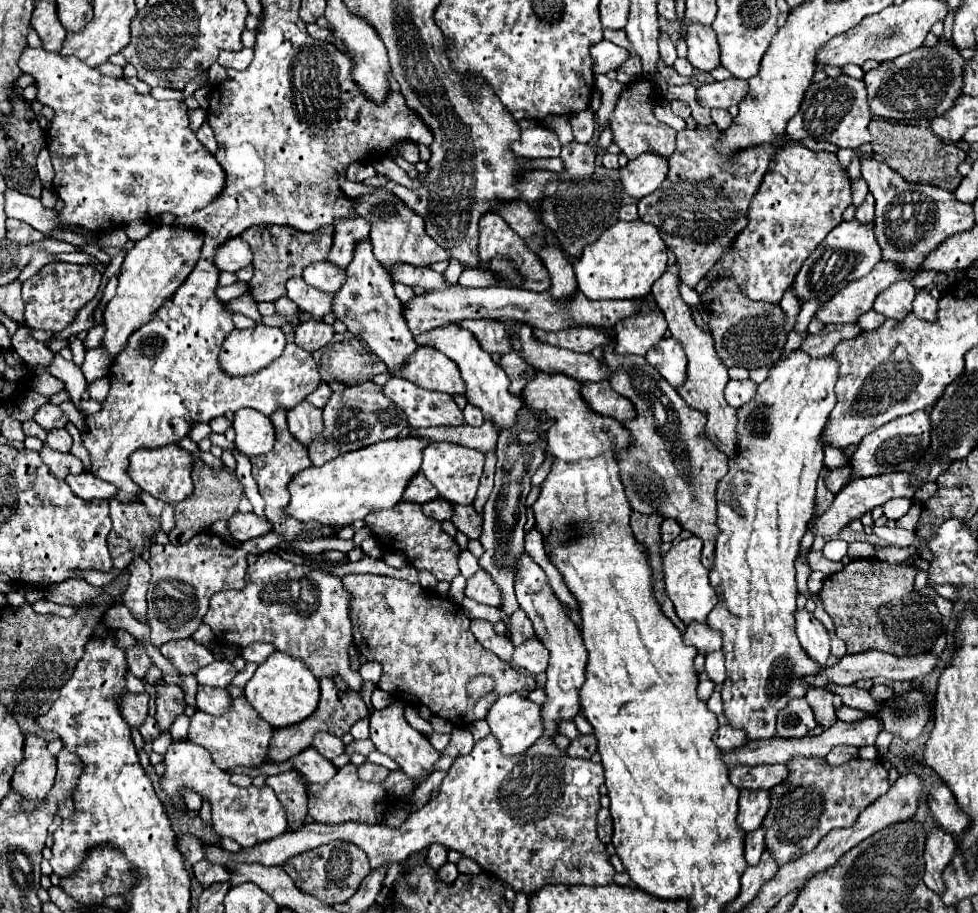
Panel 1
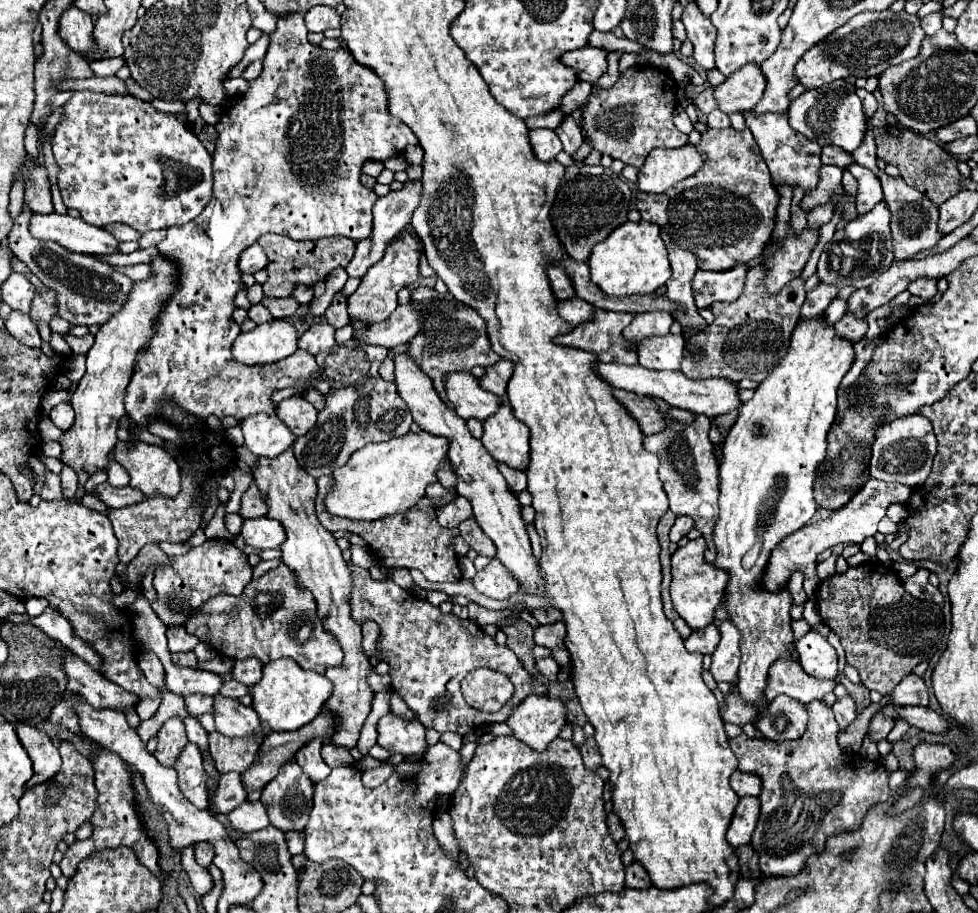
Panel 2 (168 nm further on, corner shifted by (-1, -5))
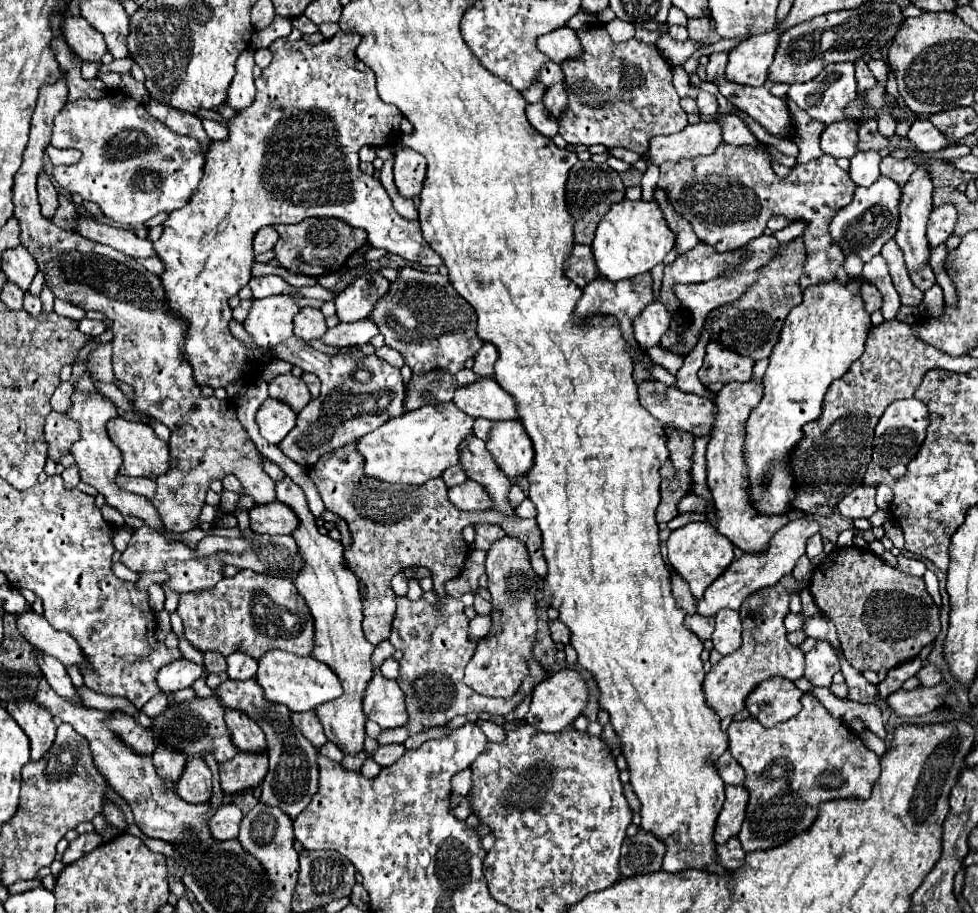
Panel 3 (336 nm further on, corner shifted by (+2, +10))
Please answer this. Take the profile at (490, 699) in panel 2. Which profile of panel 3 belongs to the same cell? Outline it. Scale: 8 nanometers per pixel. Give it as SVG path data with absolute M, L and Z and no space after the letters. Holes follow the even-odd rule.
M503 537L491 545L485 559L485 573L489 577L489 593L493 603L493 627L485 639L479 641L475 655L465 667L465 685L485 697L511 697L527 675L527 659L537 633L535 603L541 589L541 579L529 565L527 549L513 537Z

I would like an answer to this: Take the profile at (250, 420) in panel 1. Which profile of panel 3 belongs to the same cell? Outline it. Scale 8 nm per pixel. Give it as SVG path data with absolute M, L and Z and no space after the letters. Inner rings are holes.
M271 397L263 401L255 415L261 437L273 445L277 445L295 427L295 419L297 415L291 411L289 405Z

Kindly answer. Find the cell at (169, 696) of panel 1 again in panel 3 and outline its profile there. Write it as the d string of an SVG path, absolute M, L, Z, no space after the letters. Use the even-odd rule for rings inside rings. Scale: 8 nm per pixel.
M157 743L157 749L153 753L153 765L155 765L159 777L169 779L169 781L177 781L183 773L185 761L187 759L185 759L183 753L179 753L175 749L169 749L167 745Z

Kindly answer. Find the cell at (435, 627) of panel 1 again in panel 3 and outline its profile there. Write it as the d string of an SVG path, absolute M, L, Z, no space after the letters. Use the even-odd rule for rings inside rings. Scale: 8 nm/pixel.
M397 595L395 601L397 601L397 611L395 611L389 641L395 649L403 651L397 683L405 691L409 723L403 725L401 729L381 731L377 737L379 745L403 743L409 735L415 735L415 733L435 727L435 725L445 725L453 717L467 715L471 711L475 711L475 713L487 711L487 713L495 713L495 715L507 715L533 691L535 685L539 685L539 681L545 679L545 675L547 675L545 667L539 661L531 659L531 661L527 661L529 675L523 679L515 697L491 699L491 697L473 693L463 683L463 669L475 653L477 641L473 641L469 637L469 619L463 613L461 599L445 597L443 603L431 605L425 599L409 601L407 595L403 595L403 597Z

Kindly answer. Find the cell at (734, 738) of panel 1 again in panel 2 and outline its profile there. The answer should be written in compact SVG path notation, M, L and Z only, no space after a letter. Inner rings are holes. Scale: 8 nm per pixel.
M814 700L806 704L806 710L809 715L808 726L798 740L772 742L764 738L748 738L746 734L730 740L730 748L738 758L738 770L756 774L762 780L762 792L758 796L762 808L750 844L758 854L758 866L764 876L796 876L806 866L806 860L812 854L824 850L824 842L828 836L856 830L858 826L862 826L866 812L874 804L886 802L892 796L888 788L888 774L882 762L846 756L842 752L836 742L840 726L834 720L832 708L828 708L822 700Z

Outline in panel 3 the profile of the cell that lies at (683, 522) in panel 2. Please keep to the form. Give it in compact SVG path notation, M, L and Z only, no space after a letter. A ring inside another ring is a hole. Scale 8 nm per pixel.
M687 493L681 501L679 501L679 513L705 513L707 511L707 501L703 501L701 497Z

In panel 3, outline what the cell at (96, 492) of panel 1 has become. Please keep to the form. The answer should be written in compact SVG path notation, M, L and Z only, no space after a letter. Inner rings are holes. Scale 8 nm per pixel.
M117 475L115 477L115 483L129 491L129 493L135 493L135 495L143 495L143 497L153 497L155 495L155 481L151 479L143 479L143 477L127 477L127 475Z

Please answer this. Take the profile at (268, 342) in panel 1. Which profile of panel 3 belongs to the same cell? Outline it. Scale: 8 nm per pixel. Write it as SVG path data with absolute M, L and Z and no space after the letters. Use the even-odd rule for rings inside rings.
M291 295L253 299L243 327L259 347L275 347L293 335L295 313L299 313L299 305Z

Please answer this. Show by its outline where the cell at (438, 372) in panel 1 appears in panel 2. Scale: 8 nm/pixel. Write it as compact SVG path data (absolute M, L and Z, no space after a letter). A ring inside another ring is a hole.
M452 372L446 376L446 394L462 420L476 418L484 422L502 404L502 398L486 392L478 384L478 378L468 372Z

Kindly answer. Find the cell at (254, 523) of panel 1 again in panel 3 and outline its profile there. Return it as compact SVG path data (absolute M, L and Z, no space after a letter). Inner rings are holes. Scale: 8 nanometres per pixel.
M273 501L267 505L255 505L249 511L249 521L255 533L267 533L267 535L293 533L297 527L295 513L279 501Z

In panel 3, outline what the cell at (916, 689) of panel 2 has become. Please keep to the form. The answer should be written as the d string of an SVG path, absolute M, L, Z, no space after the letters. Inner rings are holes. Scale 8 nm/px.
M925 665L917 675L915 675L921 683L921 687L933 687L941 681L941 673L933 667L933 665Z

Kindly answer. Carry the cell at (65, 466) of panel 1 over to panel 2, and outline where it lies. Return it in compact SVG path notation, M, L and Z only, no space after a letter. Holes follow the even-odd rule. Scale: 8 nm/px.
M64 466L60 478L62 478L62 494L64 494L64 498L74 498L76 490L78 490L78 476L76 476L76 472L70 466Z

